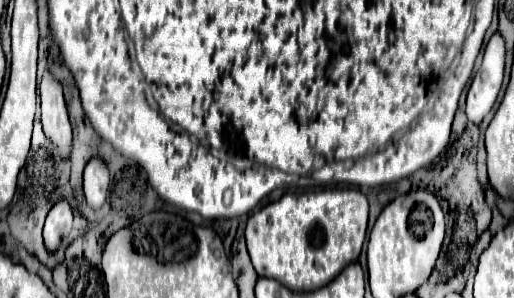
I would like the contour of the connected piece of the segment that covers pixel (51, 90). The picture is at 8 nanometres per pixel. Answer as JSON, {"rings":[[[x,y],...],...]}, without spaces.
{"rings":[[[45,72],[41,82],[41,122],[47,140],[67,158],[73,150],[73,132],[61,84],[51,76],[51,72]]]}

